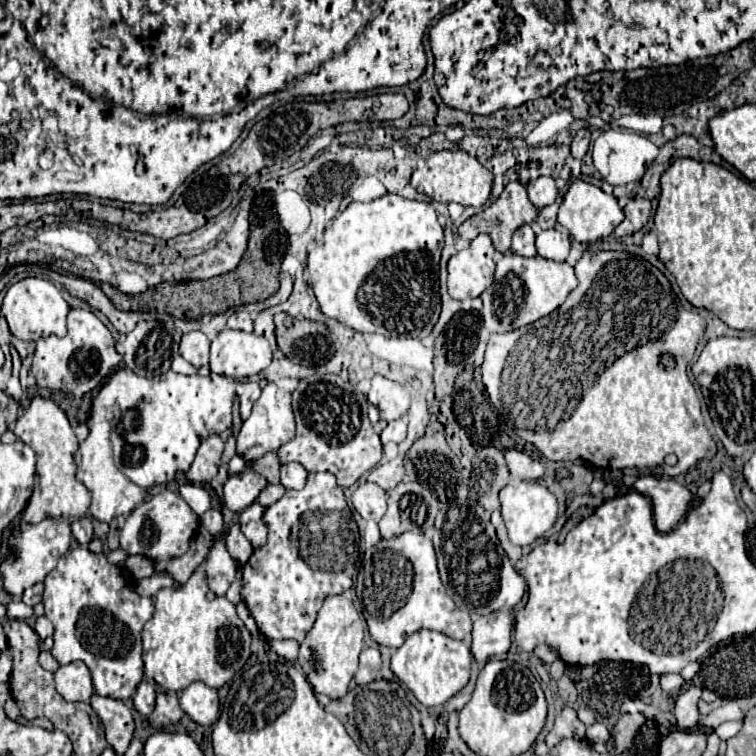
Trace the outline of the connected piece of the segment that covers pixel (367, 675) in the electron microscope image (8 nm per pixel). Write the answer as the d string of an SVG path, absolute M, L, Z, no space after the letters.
M366 647L360 653L360 669L354 675L354 685L366 685L366 683L374 681L380 673L380 665L382 665L380 651L372 649L372 647Z

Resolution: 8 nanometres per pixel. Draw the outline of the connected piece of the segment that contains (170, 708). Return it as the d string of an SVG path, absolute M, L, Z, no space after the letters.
M160 693L156 697L156 707L152 715L148 717L148 723L158 731L158 729L168 729L170 725L176 725L182 719L184 711L178 705L176 693Z

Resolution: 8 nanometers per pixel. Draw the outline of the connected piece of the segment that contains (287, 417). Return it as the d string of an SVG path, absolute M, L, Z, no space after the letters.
M268 383L262 389L260 399L254 403L250 417L244 421L238 433L238 455L242 455L248 463L256 457L262 457L268 451L278 451L278 447L294 437L294 413L290 407L290 393L280 391L274 383Z

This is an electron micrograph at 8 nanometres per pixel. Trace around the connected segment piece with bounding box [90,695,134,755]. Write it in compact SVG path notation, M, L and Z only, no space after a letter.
M92 695L90 705L106 727L106 741L118 755L122 755L134 737L132 711L122 701L102 695Z

